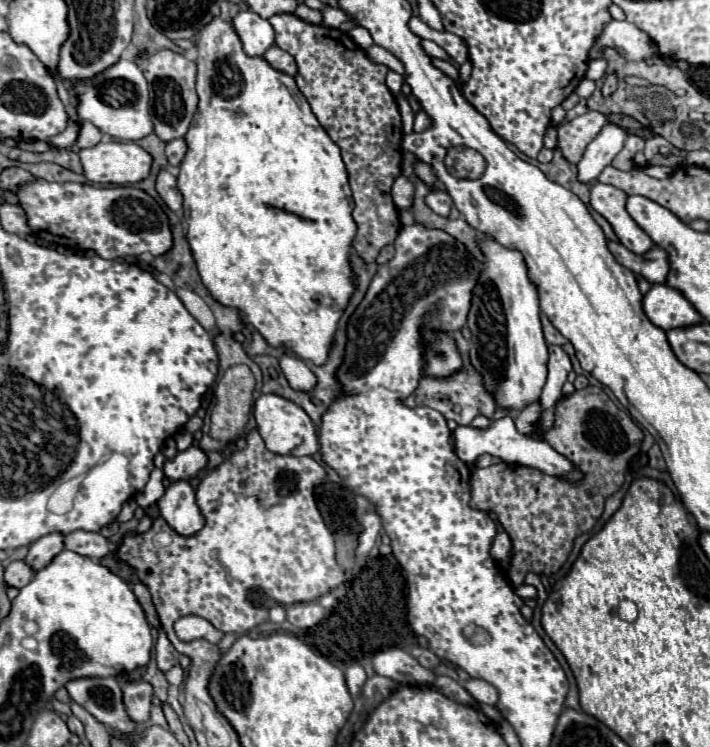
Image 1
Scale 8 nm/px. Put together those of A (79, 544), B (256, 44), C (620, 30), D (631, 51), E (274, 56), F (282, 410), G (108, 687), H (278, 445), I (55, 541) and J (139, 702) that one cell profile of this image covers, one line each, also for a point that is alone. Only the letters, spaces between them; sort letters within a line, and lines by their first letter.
A
B
C D
E
F H
G
I
J

